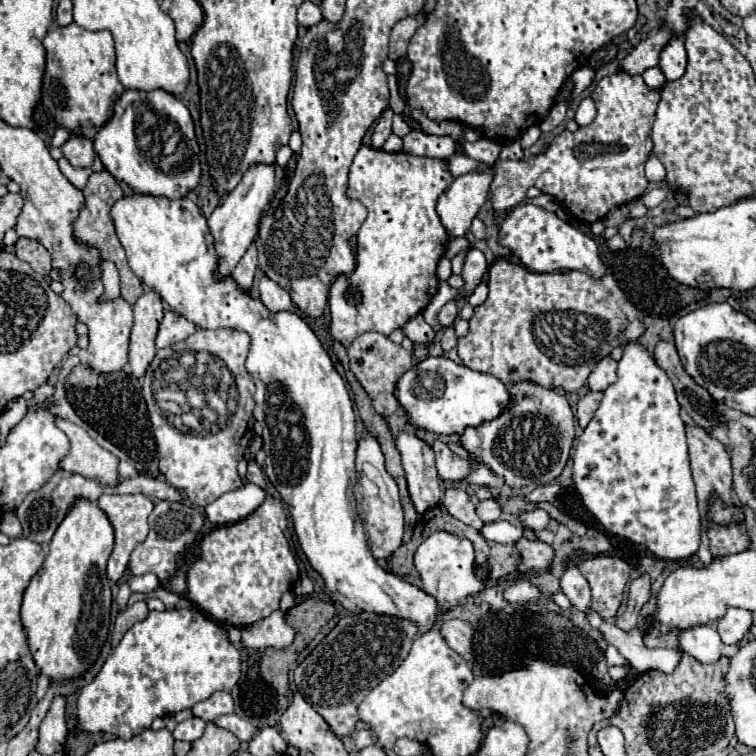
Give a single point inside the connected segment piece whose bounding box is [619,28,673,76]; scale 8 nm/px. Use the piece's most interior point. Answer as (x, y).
(645, 55)

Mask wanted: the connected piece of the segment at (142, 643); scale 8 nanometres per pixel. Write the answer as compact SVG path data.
M171 608L163 612L149 612L143 622L129 628L121 642L111 650L99 674L83 686L77 700L79 728L87 732L109 732L123 740L147 730L151 722L161 716L171 716L183 708L193 708L197 702L211 696L215 690L229 692L241 674L239 650L229 642L227 630L203 612L191 608Z

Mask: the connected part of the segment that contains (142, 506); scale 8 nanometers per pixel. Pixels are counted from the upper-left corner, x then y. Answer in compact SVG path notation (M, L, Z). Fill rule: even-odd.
M103 494L97 502L99 502L101 510L109 516L109 520L115 528L115 548L107 562L107 576L109 576L109 580L117 582L129 566L129 556L131 556L133 548L147 538L147 532L149 532L147 518L153 510L153 502L143 494Z

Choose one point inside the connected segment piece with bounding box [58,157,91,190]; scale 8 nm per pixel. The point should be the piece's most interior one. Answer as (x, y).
(78, 177)

